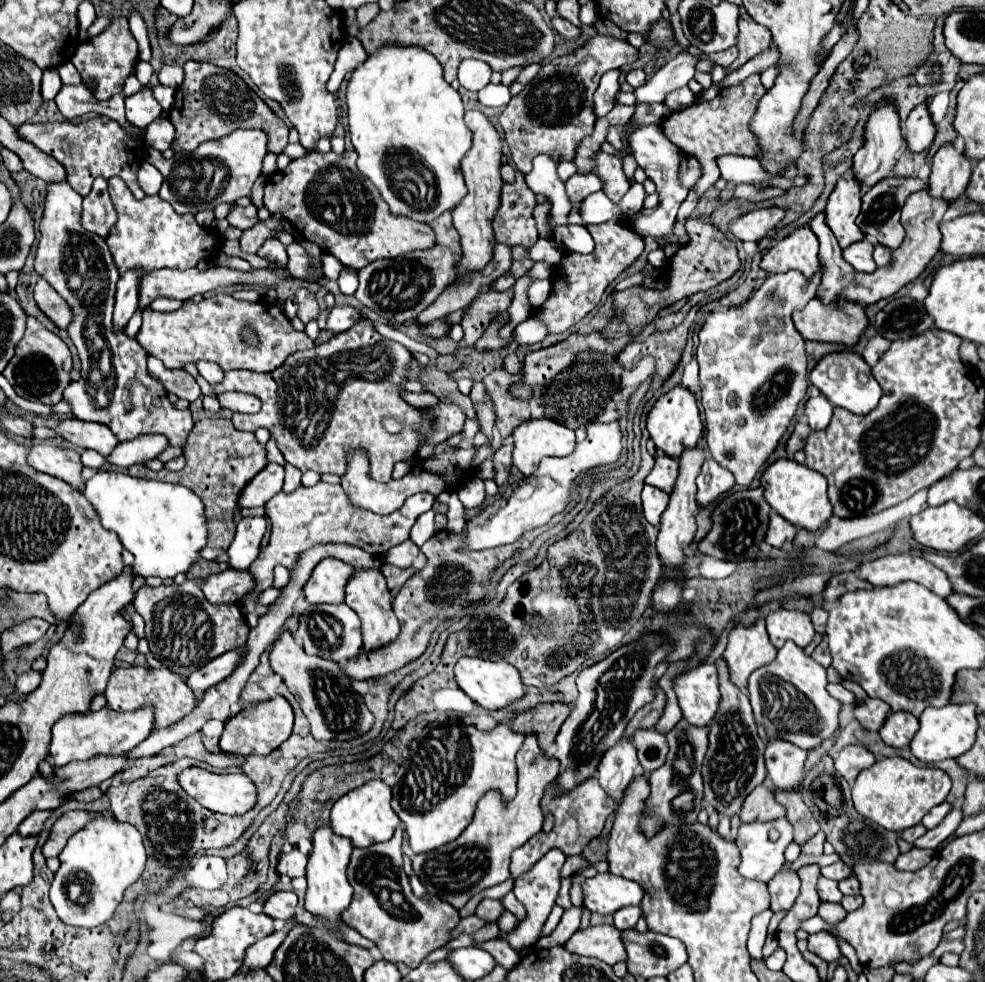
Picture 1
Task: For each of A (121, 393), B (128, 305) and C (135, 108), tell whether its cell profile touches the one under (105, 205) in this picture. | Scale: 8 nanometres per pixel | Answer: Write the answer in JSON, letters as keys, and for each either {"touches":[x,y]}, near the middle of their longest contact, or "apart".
{"A":{"touches":[85,227]},"B":"apart","C":"apart"}

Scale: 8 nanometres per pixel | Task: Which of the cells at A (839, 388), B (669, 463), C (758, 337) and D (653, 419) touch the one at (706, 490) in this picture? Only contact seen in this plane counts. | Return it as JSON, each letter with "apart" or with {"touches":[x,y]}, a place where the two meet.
{"A":"apart","B":"apart","C":{"touches":[723,466]},"D":"apart"}

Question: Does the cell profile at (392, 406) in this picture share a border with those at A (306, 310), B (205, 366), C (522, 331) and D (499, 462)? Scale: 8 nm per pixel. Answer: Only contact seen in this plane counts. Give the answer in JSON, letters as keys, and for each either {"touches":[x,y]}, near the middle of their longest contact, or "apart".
{"A":"apart","B":{"touches":[220,380]},"C":"apart","D":"apart"}

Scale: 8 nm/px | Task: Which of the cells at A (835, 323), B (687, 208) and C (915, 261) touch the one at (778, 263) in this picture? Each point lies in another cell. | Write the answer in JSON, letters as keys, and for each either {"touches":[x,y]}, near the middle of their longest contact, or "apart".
{"A":"apart","B":"apart","C":{"touches":[818,241]}}

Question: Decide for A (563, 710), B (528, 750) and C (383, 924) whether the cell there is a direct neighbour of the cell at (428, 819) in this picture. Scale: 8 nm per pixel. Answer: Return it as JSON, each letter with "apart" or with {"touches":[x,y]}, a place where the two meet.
{"A":{"touches":[516,730]},"B":{"touches":[480,798]},"C":{"touches":[403,830]}}

